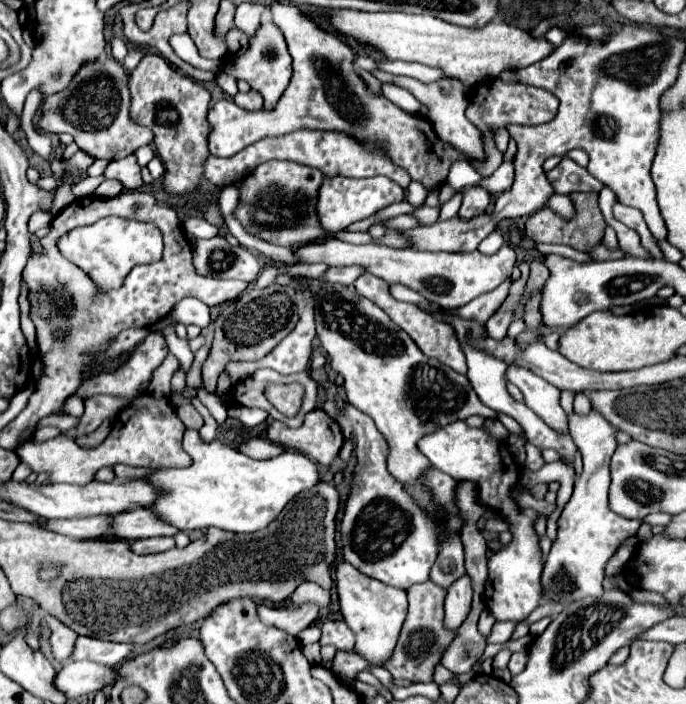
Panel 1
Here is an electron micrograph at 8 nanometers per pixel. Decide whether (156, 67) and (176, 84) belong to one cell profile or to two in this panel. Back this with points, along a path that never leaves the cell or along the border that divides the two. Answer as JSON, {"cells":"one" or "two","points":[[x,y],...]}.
{"cells":"one","points":[[163,80]]}

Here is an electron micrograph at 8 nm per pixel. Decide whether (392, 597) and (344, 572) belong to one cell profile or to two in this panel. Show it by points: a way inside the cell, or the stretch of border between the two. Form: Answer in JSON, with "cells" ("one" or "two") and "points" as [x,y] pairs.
{"cells":"one","points":[[372,602]]}

